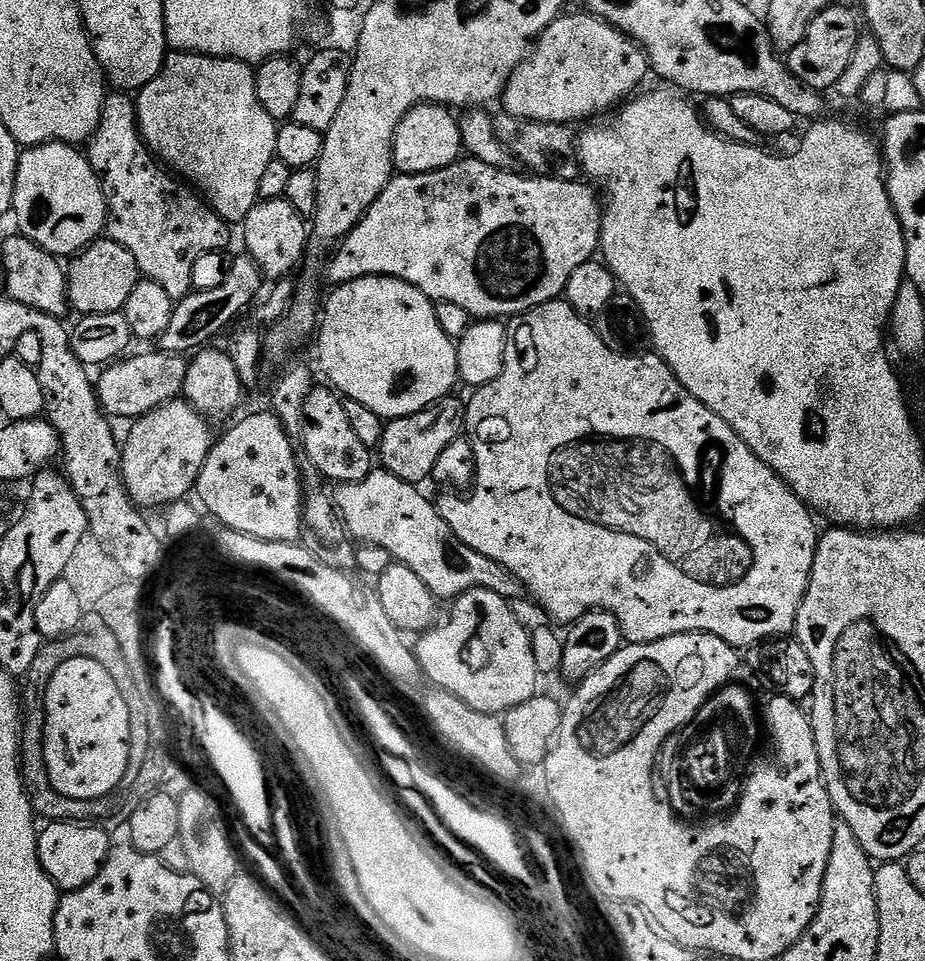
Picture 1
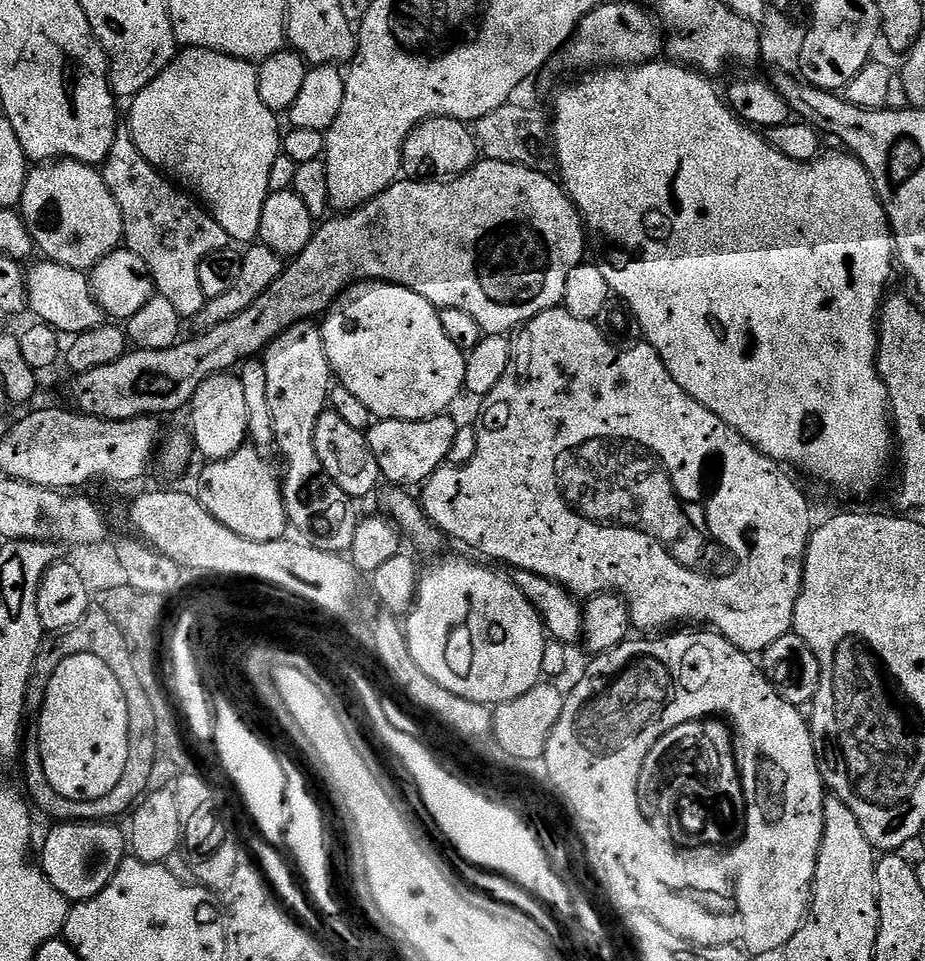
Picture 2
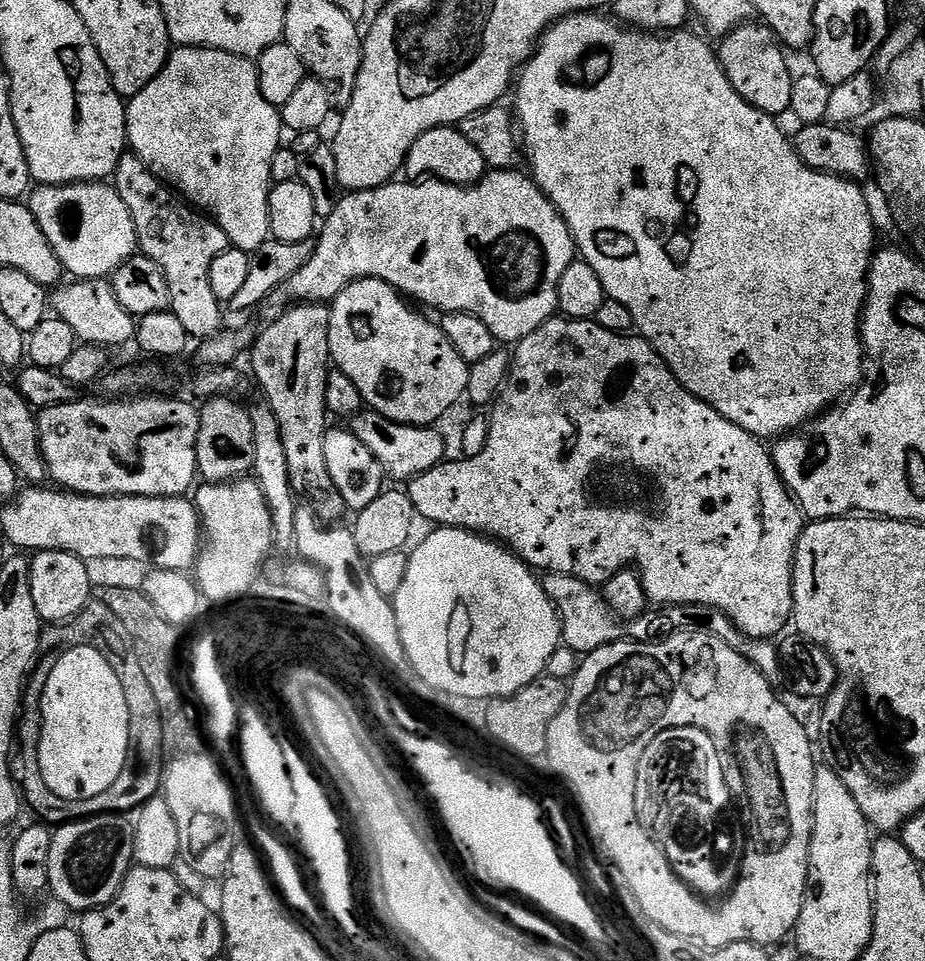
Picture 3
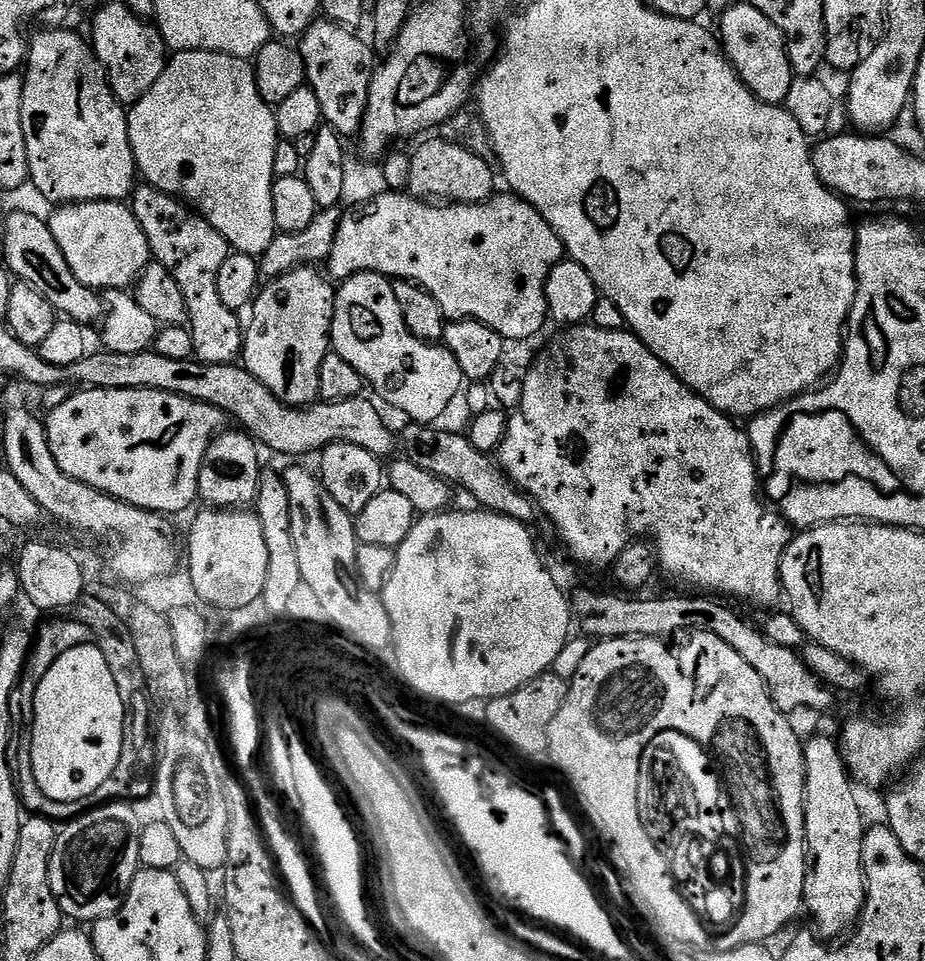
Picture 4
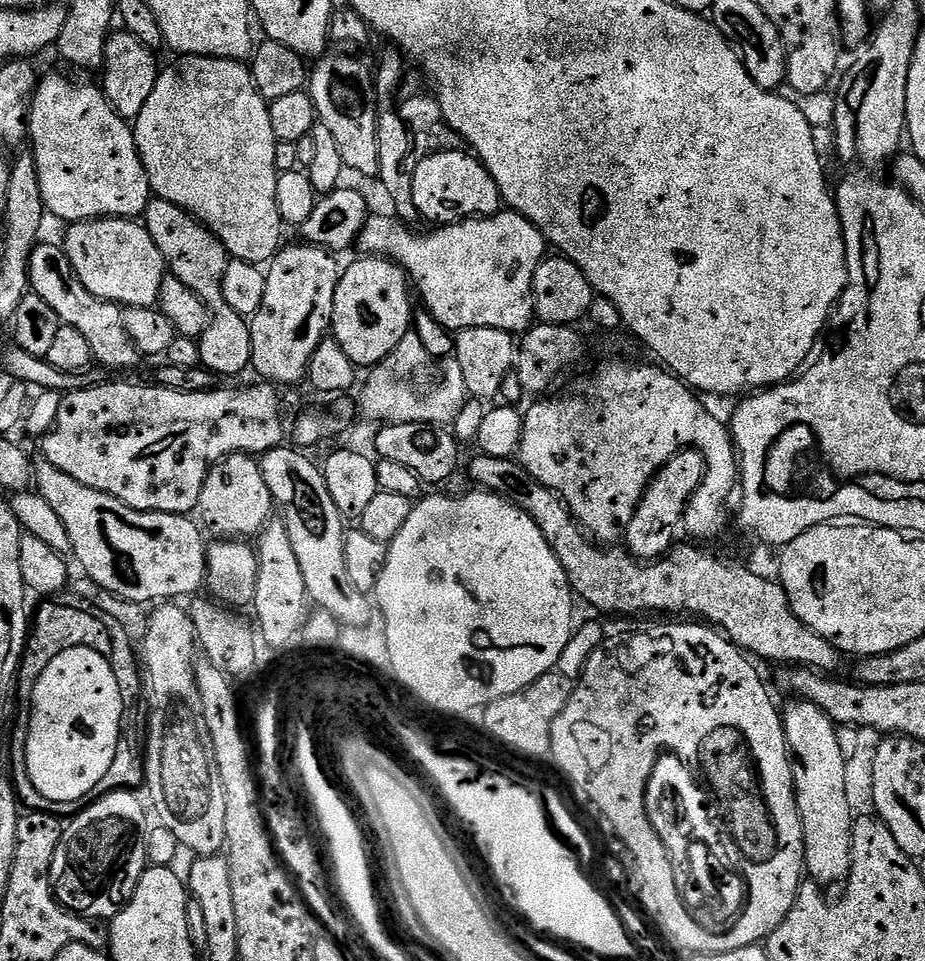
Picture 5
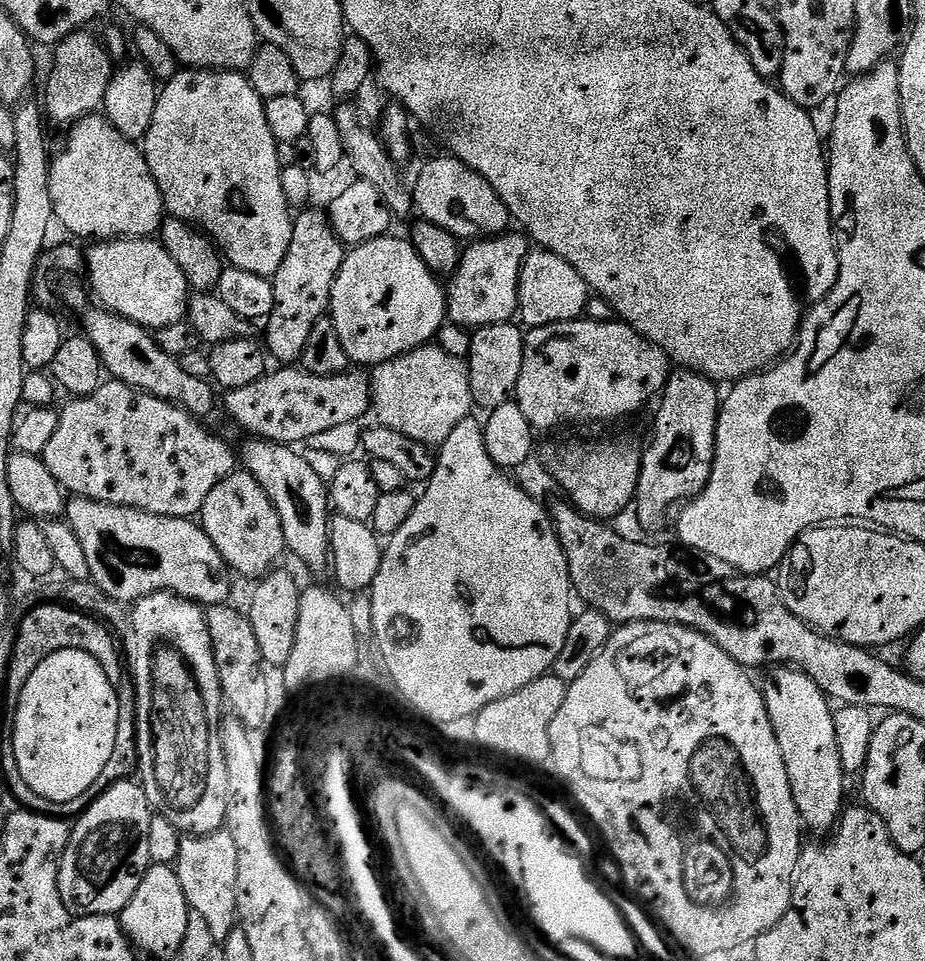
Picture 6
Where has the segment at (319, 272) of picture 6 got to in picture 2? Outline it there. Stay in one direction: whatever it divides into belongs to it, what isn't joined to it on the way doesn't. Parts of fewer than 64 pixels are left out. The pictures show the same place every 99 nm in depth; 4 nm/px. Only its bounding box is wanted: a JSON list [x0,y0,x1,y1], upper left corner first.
[262,322,358,554]

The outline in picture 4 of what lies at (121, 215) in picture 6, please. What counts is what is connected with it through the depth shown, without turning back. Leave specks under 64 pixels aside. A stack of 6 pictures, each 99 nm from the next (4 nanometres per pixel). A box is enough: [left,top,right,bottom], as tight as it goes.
[22,27,138,205]

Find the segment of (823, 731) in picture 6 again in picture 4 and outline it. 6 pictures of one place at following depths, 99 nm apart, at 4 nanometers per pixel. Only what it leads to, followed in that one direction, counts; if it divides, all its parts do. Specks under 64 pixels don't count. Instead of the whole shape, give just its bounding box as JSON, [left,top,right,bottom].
[803,736,866,938]

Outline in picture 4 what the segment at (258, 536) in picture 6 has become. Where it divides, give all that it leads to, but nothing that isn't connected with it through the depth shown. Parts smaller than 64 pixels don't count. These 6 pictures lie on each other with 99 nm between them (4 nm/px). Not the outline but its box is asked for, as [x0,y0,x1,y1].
[198,431,262,510]

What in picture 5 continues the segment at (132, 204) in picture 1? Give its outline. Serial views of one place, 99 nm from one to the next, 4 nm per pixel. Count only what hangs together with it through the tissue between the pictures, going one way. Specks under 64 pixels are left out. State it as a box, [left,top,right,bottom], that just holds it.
[142,198,252,377]

